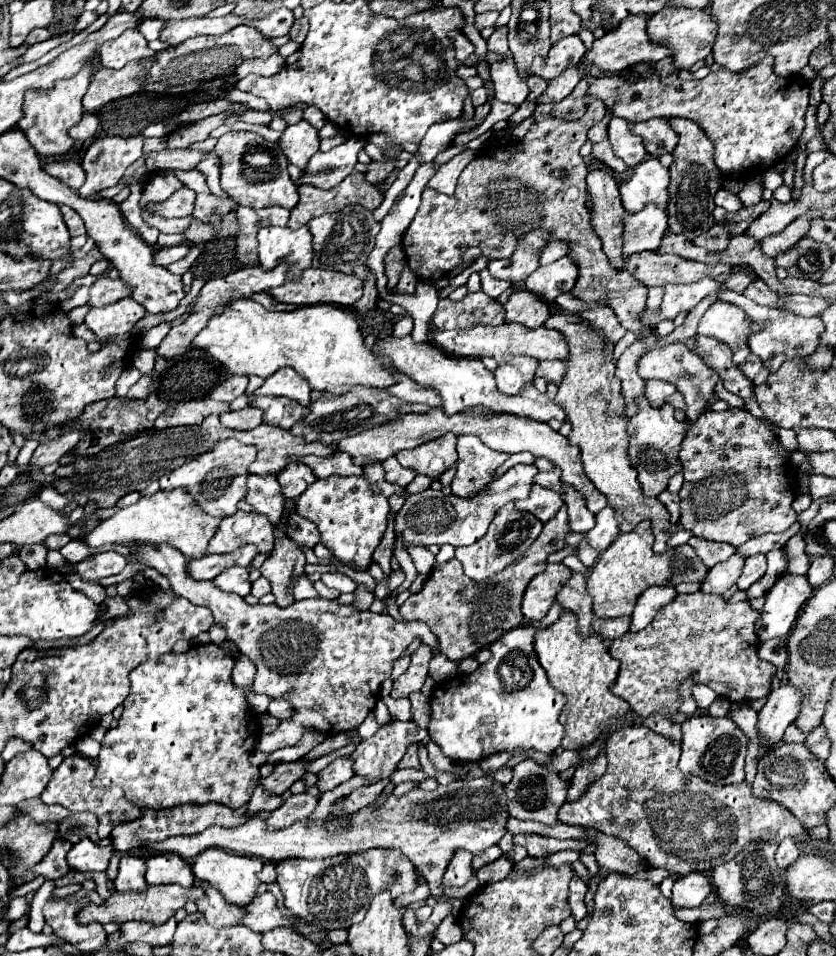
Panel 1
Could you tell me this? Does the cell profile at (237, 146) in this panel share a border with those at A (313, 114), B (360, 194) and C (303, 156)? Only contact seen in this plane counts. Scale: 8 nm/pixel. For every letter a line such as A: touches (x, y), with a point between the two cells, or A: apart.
A: apart
B: touches (298, 199)
C: touches (282, 150)

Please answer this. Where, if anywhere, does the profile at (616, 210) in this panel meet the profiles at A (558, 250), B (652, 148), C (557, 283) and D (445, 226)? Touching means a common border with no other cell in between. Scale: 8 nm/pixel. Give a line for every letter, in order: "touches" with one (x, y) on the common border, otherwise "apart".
A: apart
B: apart
C: apart
D: touches (601, 242)

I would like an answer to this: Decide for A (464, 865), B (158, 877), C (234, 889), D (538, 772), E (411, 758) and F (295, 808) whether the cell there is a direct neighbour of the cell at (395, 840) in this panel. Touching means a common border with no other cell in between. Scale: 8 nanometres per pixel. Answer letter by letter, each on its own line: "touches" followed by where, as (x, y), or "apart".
A: touches (449, 862)
B: touches (173, 853)
C: touches (229, 851)
D: touches (507, 801)
E: apart
F: touches (282, 828)

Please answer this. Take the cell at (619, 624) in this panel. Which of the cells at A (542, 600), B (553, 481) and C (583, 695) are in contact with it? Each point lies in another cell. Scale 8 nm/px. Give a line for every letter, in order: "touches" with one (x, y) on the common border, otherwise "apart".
A: apart
B: apart
C: touches (601, 637)

